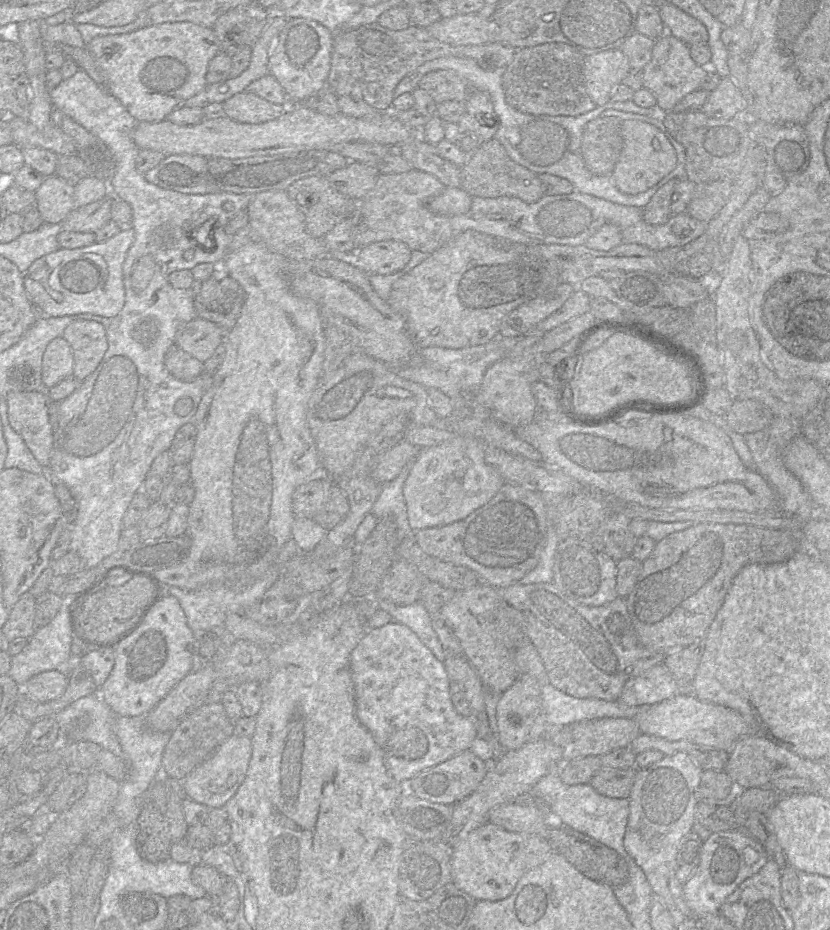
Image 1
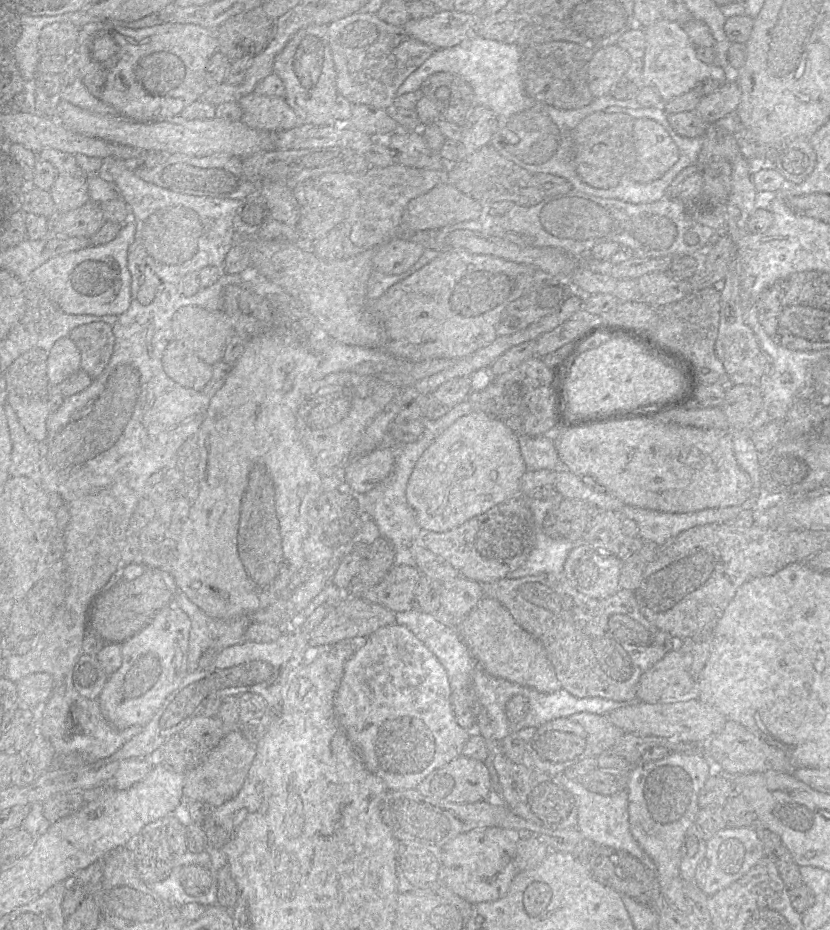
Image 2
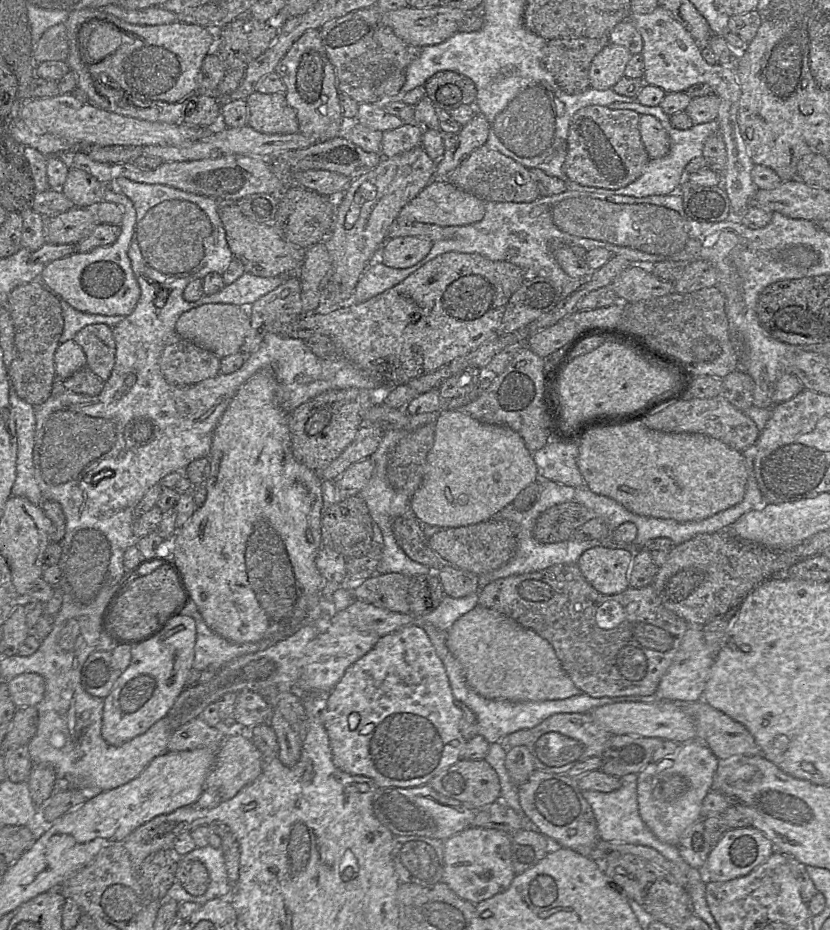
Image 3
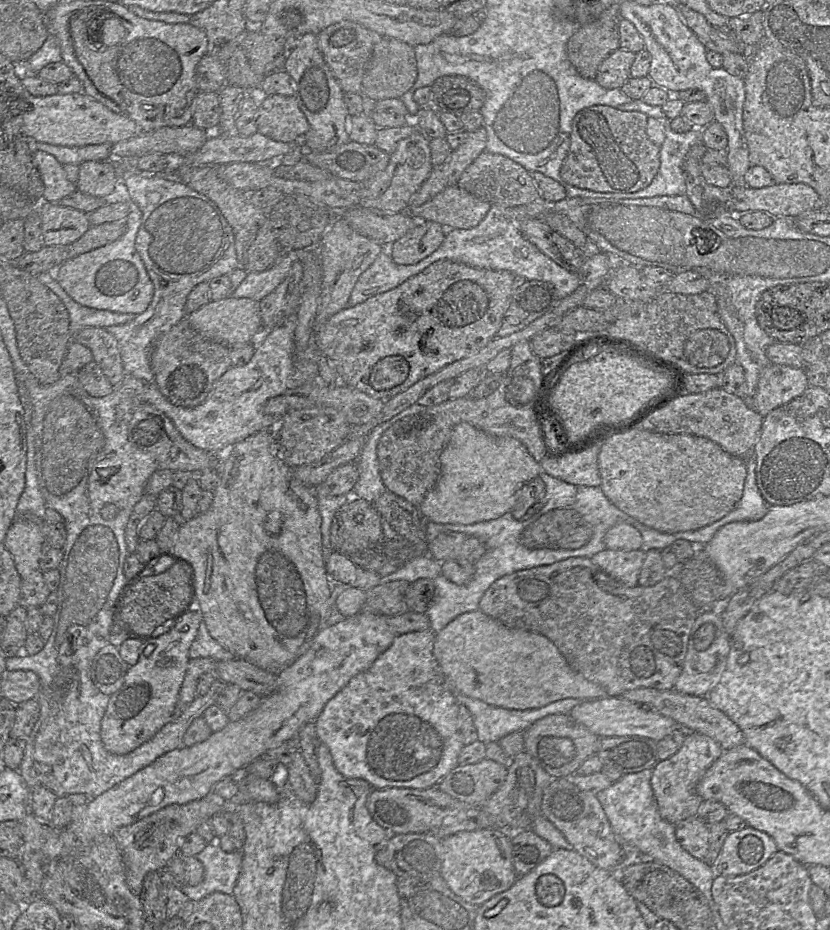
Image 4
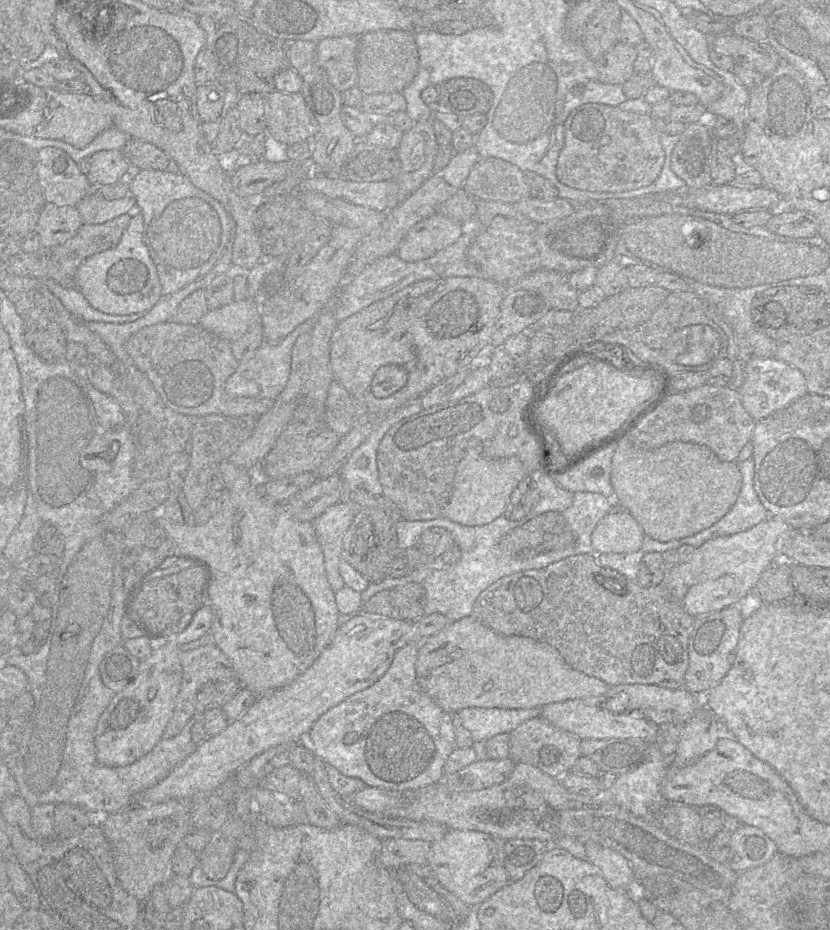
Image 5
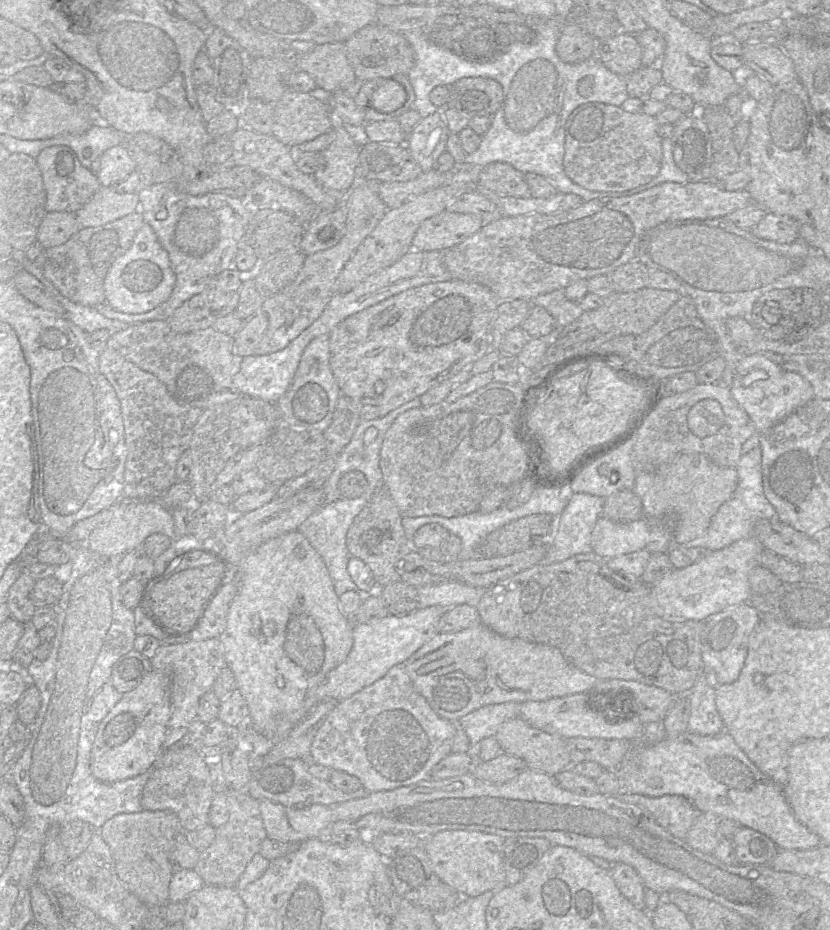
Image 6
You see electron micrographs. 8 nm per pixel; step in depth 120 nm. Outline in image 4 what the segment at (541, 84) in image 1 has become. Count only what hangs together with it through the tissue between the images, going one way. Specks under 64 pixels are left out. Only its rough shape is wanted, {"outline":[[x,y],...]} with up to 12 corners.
{"outline":[[619,20],[581,25],[567,42],[580,76],[594,79],[619,46]]}

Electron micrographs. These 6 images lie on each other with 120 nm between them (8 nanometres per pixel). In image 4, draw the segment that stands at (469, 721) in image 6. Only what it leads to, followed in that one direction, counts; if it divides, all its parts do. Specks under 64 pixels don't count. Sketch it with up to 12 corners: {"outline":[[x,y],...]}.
{"outline":[[454,693],[471,713],[478,740],[498,742],[548,715],[589,700],[568,698],[516,710]]}

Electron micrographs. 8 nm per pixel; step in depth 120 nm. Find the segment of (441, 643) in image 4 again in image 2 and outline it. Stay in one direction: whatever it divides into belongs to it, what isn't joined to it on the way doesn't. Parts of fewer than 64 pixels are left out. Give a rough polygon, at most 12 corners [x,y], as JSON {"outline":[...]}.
{"outline":[[497,600],[456,630],[489,675],[562,689],[542,644]]}

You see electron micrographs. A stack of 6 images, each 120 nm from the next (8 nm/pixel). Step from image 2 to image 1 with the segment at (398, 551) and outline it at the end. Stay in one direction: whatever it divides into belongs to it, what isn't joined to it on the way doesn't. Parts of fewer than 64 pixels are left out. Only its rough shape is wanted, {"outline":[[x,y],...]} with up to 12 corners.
{"outline":[[413,462],[382,484],[371,510],[377,519],[392,517],[401,542],[414,533],[403,487]]}

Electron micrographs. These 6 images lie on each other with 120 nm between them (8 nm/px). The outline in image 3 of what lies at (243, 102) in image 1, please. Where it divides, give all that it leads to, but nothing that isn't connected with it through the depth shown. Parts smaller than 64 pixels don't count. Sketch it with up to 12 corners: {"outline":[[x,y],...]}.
{"outline":[[282,93],[246,99],[248,125],[265,134],[299,132]]}

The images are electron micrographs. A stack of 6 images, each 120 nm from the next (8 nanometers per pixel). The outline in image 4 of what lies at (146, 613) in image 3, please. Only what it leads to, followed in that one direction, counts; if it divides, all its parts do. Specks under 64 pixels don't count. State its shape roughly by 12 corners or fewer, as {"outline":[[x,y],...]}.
{"outline":[[175,565],[132,586],[119,617],[152,634],[193,598],[192,568]]}

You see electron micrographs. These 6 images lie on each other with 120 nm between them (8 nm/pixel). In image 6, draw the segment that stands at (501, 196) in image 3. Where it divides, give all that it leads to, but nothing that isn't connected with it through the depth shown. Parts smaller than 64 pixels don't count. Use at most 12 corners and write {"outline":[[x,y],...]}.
{"outline":[[505,162],[479,168],[477,185],[531,197],[525,174]]}

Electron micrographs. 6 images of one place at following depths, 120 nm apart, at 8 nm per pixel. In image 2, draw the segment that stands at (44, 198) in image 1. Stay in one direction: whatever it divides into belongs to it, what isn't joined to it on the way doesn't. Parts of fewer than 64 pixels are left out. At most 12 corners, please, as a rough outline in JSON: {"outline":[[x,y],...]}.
{"outline":[[59,174],[49,189],[57,213],[90,201],[87,176]]}

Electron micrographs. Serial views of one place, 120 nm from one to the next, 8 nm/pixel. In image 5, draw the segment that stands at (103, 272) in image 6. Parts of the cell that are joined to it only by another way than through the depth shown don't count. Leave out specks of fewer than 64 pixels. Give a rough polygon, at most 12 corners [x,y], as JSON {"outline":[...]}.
{"outline":[[131,215],[83,224],[49,252],[48,277],[76,288],[80,264],[119,244]]}

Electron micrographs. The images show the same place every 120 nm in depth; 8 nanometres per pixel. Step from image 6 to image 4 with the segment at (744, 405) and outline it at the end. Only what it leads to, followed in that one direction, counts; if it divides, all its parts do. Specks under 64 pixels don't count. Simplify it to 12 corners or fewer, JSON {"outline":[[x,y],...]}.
{"outline":[[770,363],[754,410],[765,417],[805,392],[802,368]]}

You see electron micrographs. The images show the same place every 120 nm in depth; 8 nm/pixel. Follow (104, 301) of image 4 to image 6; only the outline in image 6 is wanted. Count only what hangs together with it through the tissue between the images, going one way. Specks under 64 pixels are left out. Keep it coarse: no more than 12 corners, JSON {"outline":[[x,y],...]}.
{"outline":[[148,224],[111,265],[105,303],[140,314],[165,302],[176,276]]}

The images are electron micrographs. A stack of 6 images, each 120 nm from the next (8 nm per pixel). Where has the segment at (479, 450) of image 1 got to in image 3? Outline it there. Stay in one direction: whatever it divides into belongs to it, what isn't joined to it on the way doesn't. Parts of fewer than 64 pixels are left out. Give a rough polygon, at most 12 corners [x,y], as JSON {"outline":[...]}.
{"outline":[[441,411],[415,518],[492,519],[536,464],[521,436]]}

